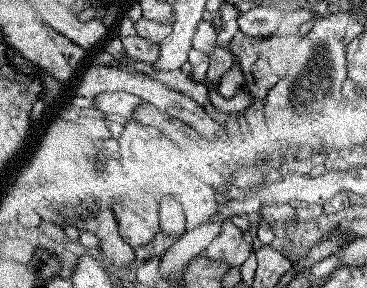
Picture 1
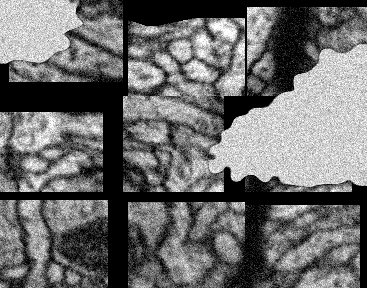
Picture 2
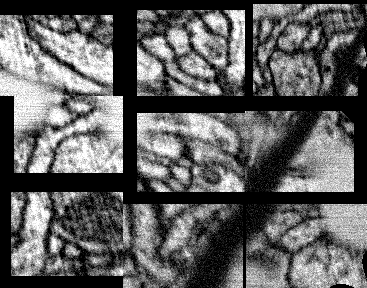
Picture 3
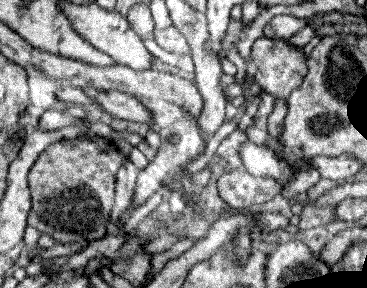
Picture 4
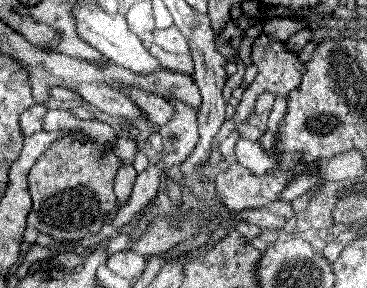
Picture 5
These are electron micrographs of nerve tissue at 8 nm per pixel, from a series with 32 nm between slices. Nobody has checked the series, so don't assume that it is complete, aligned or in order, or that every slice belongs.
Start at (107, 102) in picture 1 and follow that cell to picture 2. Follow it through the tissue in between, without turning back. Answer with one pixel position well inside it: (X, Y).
(152, 133)

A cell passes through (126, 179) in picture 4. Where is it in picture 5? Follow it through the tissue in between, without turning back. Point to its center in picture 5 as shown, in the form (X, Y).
(126, 176)

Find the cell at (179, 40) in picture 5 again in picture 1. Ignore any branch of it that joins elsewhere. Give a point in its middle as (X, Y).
(149, 31)

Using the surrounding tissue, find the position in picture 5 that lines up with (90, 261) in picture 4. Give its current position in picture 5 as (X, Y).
(90, 261)

